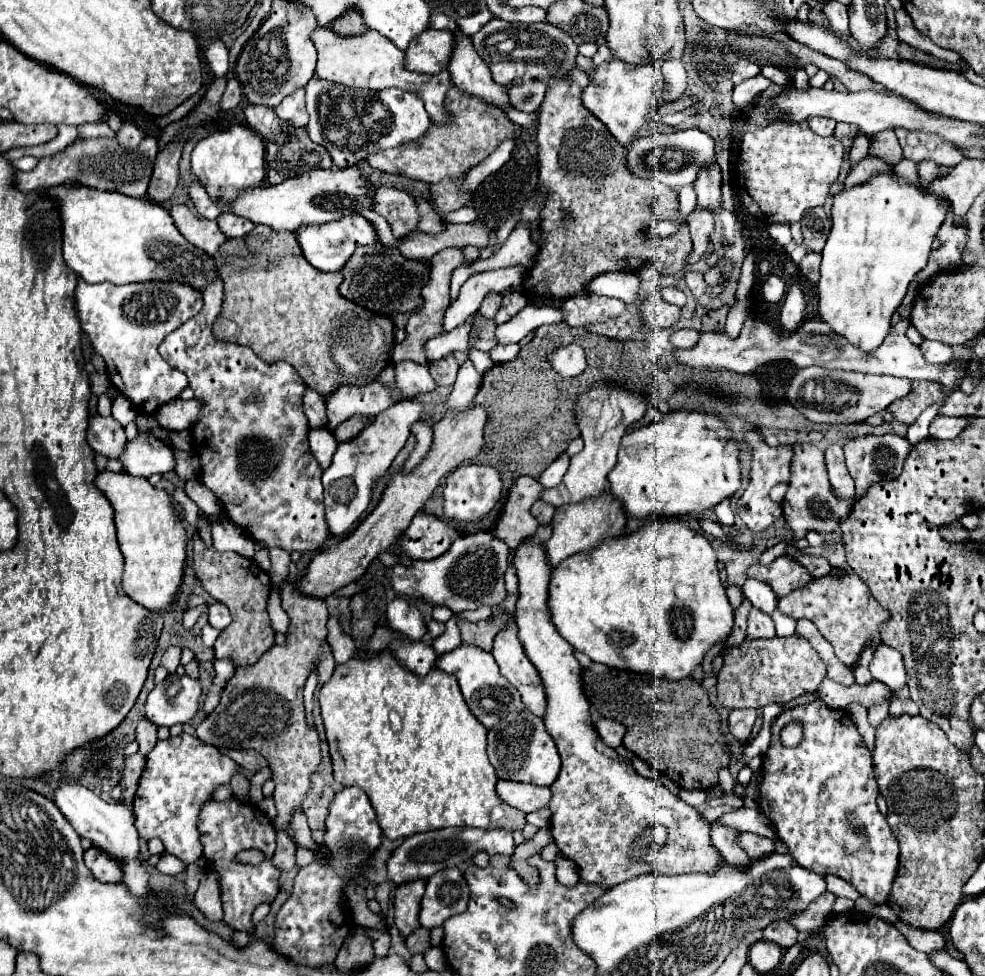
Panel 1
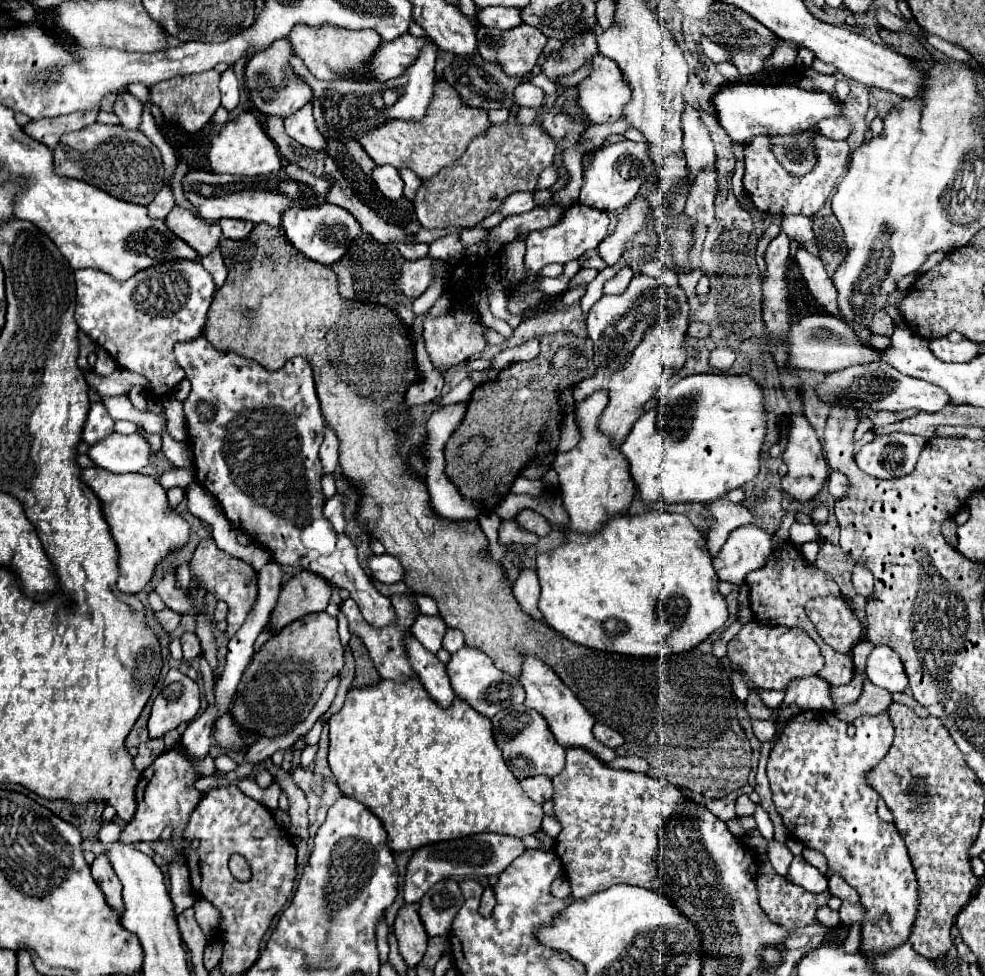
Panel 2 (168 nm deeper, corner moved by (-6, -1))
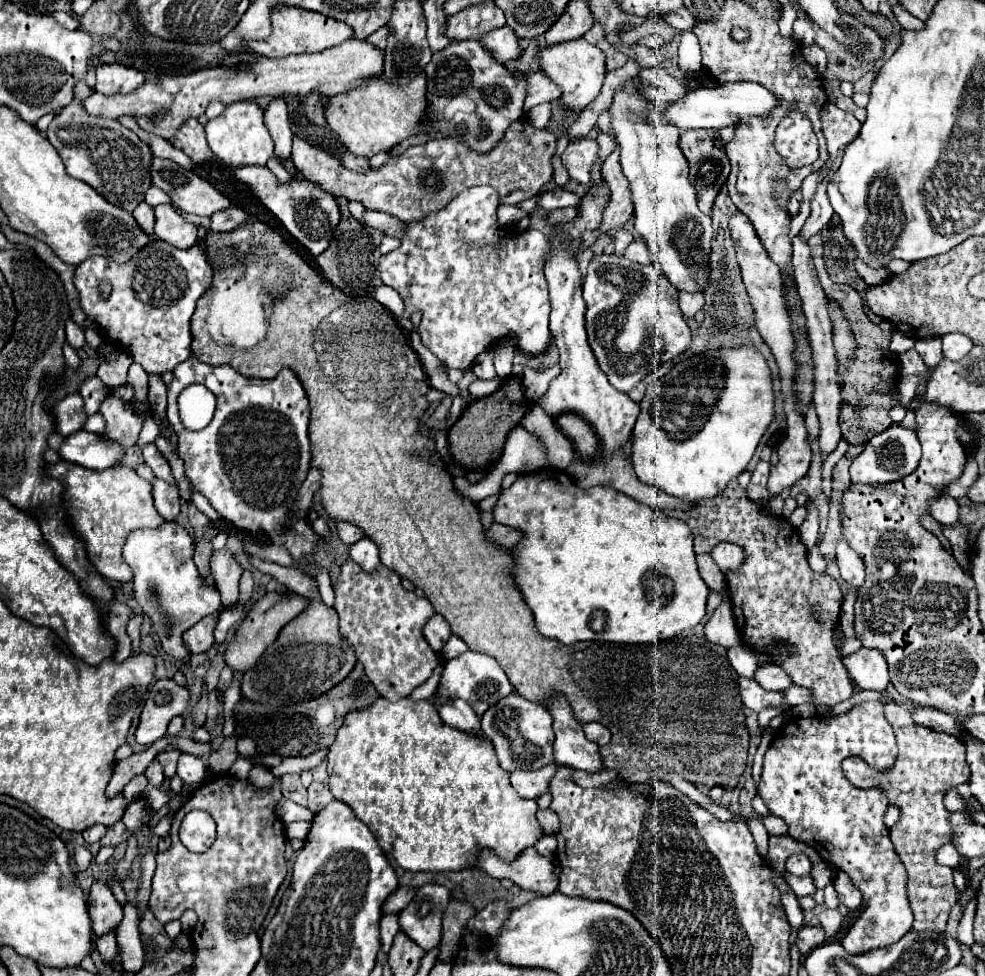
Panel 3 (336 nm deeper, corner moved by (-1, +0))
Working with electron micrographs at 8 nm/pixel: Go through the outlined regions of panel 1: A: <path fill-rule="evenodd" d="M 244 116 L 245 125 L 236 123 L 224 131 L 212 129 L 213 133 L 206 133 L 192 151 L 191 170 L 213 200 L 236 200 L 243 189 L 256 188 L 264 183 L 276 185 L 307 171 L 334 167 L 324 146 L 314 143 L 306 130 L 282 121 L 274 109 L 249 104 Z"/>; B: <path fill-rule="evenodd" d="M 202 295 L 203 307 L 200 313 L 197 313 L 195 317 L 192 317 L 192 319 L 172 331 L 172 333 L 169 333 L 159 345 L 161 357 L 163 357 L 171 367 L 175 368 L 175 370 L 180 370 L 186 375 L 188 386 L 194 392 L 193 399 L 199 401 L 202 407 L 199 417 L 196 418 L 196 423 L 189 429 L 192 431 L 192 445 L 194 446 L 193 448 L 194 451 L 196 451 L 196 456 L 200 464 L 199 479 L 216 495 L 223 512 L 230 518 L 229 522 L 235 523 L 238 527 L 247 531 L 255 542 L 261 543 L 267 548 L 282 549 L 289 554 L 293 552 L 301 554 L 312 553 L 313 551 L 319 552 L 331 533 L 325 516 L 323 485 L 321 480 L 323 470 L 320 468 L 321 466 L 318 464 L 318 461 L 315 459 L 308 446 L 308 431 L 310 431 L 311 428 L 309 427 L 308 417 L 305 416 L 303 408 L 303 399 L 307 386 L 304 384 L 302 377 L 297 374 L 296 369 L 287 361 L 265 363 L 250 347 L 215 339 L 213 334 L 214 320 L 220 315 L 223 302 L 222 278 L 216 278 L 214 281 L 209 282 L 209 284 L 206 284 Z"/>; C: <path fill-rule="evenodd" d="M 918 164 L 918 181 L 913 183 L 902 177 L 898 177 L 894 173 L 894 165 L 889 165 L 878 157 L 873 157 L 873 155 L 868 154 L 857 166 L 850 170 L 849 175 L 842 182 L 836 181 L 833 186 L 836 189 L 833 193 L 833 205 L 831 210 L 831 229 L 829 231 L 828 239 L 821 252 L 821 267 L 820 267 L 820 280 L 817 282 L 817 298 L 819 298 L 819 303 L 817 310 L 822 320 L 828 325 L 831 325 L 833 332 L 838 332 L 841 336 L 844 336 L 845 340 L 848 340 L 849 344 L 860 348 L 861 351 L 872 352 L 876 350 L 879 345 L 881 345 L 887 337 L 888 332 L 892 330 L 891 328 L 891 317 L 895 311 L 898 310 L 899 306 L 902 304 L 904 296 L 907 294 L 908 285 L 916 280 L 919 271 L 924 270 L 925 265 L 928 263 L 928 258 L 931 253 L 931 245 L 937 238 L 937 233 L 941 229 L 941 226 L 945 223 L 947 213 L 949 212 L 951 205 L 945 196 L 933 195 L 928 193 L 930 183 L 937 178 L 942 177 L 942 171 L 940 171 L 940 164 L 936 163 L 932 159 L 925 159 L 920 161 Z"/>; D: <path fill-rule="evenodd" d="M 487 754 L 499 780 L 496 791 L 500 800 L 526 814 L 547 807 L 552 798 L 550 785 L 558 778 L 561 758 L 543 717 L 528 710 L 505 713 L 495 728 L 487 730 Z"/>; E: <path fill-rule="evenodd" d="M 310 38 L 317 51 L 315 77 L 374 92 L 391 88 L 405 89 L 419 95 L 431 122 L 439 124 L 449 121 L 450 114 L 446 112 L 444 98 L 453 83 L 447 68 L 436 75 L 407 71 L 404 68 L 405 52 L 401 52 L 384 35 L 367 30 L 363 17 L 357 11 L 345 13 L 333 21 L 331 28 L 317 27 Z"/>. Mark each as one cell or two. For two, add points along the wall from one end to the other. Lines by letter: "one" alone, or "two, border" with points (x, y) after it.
A: two, border (246, 125), (259, 136), (263, 143), (266, 182)
B: one
C: two, border (890, 166), (882, 172), (872, 174), (850, 188), (839, 188), (836, 190)
D: two, border (499, 780), (511, 779), (519, 782), (531, 782), (549, 788)
E: two, border (331, 28), (341, 35), (357, 34), (367, 30)

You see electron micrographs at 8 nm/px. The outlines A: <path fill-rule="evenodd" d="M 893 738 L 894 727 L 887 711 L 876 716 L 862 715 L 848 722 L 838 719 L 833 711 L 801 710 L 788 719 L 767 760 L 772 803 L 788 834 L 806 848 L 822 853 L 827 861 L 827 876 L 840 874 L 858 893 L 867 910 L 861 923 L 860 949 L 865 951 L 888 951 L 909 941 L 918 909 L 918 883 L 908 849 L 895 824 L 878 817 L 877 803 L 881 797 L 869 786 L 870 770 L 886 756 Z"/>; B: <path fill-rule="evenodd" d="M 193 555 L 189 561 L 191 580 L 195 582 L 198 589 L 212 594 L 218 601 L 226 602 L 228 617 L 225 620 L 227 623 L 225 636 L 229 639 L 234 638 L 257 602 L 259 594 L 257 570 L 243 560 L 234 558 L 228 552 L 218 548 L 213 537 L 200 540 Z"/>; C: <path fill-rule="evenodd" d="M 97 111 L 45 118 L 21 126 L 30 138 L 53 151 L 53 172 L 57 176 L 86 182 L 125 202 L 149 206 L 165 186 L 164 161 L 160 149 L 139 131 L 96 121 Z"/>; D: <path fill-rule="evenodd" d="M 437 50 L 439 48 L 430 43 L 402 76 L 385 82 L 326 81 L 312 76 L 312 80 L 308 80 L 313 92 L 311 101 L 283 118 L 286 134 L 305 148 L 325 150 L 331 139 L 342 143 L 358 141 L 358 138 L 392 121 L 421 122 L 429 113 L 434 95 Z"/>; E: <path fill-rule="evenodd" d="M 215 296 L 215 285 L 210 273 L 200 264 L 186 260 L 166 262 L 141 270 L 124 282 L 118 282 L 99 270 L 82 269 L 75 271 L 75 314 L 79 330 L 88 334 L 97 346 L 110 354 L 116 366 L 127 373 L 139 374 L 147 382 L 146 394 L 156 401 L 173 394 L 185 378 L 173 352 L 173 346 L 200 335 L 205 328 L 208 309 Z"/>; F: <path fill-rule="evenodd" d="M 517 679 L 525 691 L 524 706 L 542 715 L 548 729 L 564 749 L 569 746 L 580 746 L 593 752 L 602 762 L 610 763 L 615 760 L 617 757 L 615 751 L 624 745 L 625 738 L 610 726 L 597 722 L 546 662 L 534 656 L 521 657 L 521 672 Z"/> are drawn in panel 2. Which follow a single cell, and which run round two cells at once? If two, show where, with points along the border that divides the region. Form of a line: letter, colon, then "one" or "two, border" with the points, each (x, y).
A: one
B: one
C: two, border (94, 120), (80, 129), (66, 133), (53, 151)
D: two, border (311, 100), (315, 124), (319, 134), (326, 141)
E: one
F: two, border (597, 723), (592, 727), (593, 737), (614, 751)

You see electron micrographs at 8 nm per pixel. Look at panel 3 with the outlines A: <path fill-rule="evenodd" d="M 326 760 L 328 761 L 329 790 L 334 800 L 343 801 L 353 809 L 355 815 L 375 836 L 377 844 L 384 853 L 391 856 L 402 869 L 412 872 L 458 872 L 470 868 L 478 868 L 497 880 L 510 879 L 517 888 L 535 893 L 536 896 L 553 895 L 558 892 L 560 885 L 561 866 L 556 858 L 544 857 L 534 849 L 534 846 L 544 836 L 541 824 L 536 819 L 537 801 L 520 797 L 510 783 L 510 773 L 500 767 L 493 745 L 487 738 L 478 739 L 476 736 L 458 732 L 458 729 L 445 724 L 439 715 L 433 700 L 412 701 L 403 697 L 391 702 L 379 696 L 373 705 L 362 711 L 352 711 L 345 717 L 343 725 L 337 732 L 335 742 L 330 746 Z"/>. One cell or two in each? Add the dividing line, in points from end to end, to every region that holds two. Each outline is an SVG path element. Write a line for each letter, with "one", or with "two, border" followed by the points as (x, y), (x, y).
A: two, border (533, 848), (528, 847), (511, 863), (505, 863), (484, 849), (477, 854), (477, 866)

